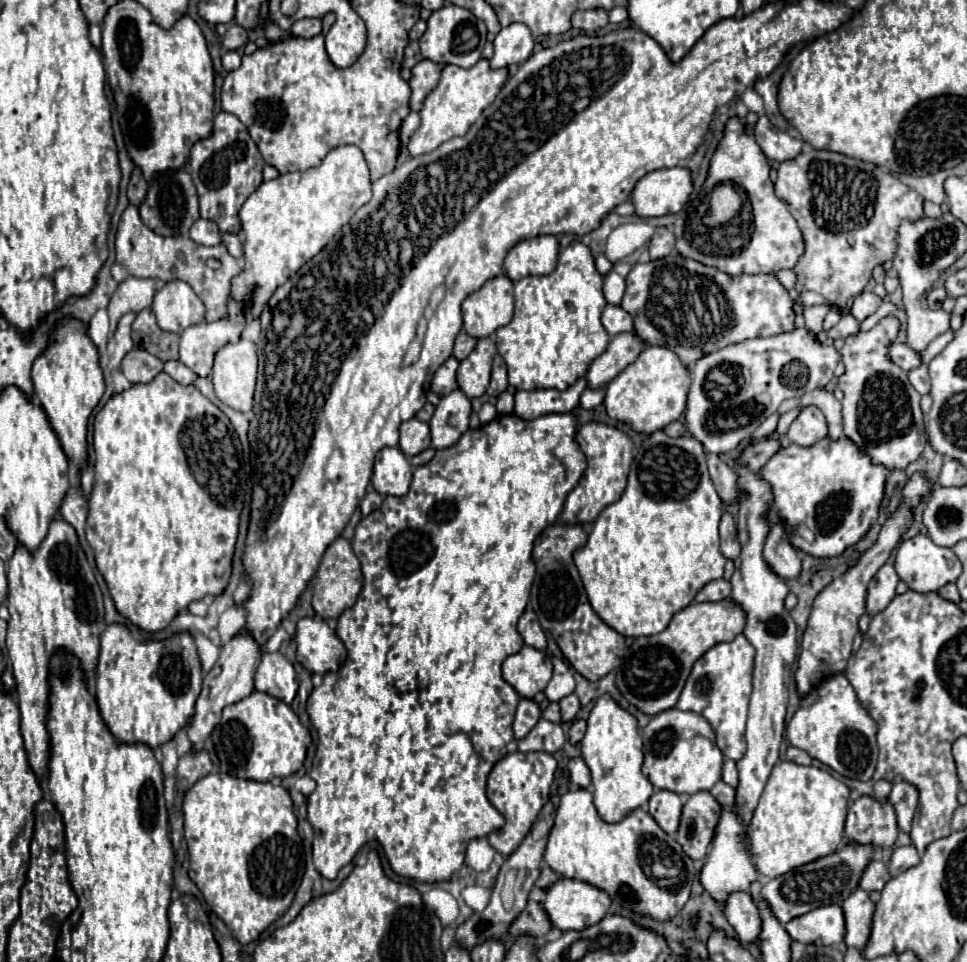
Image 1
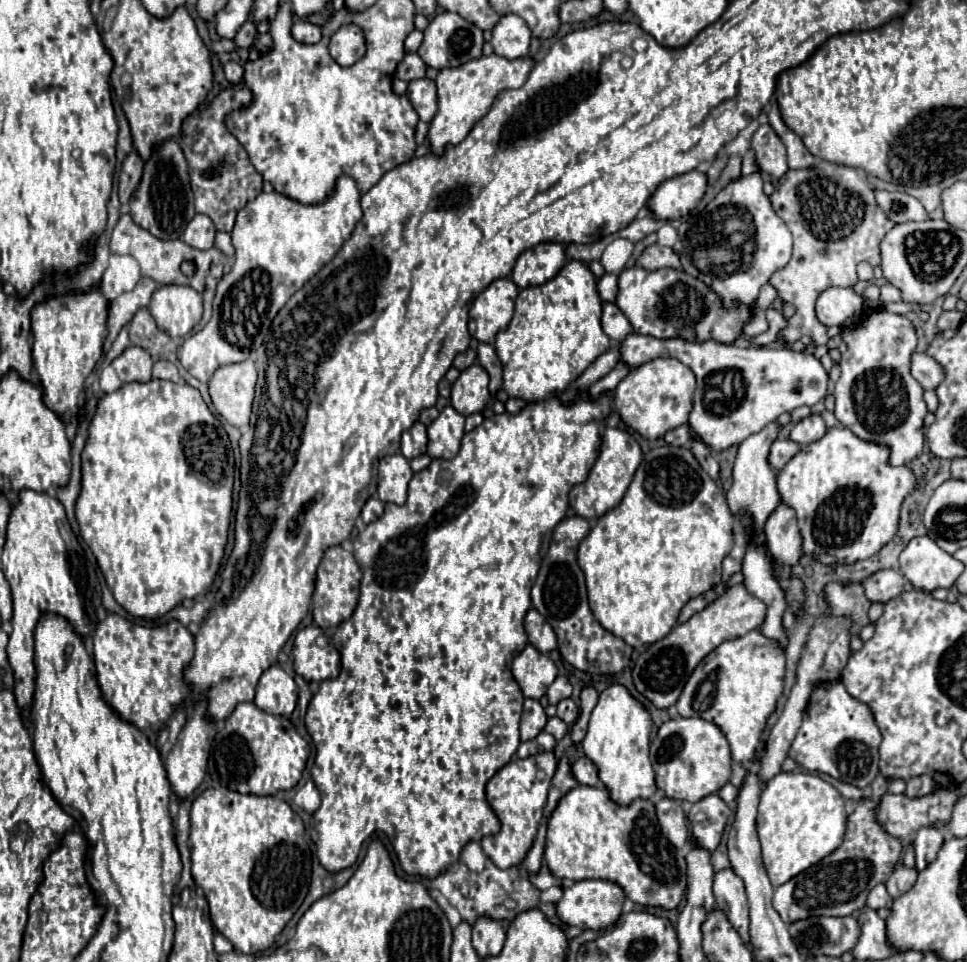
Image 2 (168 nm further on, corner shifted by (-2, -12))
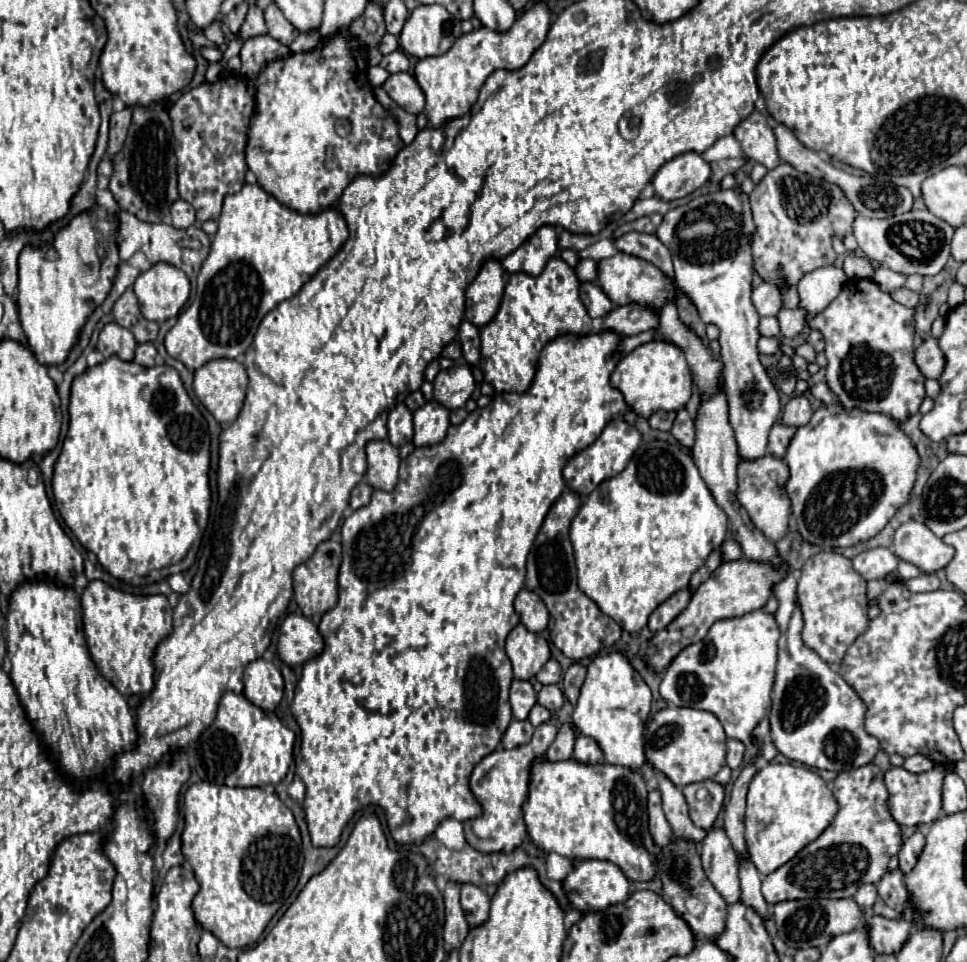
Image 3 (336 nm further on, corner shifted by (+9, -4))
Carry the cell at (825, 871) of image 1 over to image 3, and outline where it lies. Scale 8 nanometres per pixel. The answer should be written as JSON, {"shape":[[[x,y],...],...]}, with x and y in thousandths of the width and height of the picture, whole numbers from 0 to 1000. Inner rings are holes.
{"shape":[[[906,794],[869,802],[860,813],[860,823],[869,838],[860,857],[817,896],[790,913],[788,931],[796,942],[827,933],[879,933],[891,917],[906,919],[916,909],[920,892],[929,888],[933,863],[920,846],[914,805]]]}

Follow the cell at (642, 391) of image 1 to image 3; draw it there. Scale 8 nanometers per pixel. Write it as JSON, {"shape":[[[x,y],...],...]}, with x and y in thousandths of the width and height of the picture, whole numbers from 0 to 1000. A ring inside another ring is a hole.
{"shape":[[[674,353],[649,366],[639,376],[631,397],[645,410],[649,422],[666,435],[678,426],[703,426],[716,412],[716,387],[709,376],[707,364],[689,353]]]}

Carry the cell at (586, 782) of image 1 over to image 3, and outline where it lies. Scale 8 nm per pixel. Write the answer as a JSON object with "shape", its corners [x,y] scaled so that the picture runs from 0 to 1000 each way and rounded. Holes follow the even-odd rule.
{"shape":[[[602,763],[596,767],[594,788],[600,790],[600,792],[625,792],[623,778],[616,773],[616,769],[608,767],[608,765],[602,765]]]}

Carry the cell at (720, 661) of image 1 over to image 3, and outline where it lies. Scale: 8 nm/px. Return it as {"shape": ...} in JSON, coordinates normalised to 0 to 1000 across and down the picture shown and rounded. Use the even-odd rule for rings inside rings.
{"shape":[[[790,634],[740,644],[728,665],[709,672],[687,696],[683,723],[697,734],[726,736],[740,742],[753,767],[771,771],[796,736],[805,663],[807,653],[800,638],[792,638]]]}

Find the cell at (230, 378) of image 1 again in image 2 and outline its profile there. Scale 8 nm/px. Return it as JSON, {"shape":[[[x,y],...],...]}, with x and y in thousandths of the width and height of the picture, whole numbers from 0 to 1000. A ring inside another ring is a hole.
{"shape":[[[262,374],[226,380],[216,395],[216,410],[222,426],[247,447],[257,445],[266,383]]]}

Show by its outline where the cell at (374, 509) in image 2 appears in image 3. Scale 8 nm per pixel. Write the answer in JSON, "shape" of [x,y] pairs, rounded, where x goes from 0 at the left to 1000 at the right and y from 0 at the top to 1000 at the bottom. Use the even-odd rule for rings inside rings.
{"shape":[[[372,501],[366,509],[364,509],[364,518],[362,518],[362,526],[364,530],[370,530],[372,526],[378,526],[383,522],[383,516],[385,516],[385,505],[378,503],[378,501]]]}

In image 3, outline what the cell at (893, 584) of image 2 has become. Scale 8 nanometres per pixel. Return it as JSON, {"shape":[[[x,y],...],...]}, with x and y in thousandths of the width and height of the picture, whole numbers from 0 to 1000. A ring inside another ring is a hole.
{"shape":[[[900,570],[881,580],[883,593],[896,603],[912,603],[929,588],[929,580],[920,570]]]}

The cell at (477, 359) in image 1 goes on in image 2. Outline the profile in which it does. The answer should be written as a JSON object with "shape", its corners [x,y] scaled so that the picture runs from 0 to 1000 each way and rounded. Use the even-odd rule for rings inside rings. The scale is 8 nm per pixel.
{"shape":[[[489,378],[477,387],[466,401],[466,422],[479,432],[497,428],[506,416],[506,389],[497,378]]]}

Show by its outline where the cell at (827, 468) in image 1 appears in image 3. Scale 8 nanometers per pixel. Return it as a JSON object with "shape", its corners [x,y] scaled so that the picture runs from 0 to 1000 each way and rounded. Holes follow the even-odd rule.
{"shape":[[[871,420],[848,422],[840,437],[823,447],[811,478],[817,486],[813,509],[819,520],[825,553],[834,563],[852,572],[883,568],[906,557],[927,530],[939,522],[951,480],[943,457],[933,449],[927,437],[910,428],[896,428],[889,424],[875,426]]]}

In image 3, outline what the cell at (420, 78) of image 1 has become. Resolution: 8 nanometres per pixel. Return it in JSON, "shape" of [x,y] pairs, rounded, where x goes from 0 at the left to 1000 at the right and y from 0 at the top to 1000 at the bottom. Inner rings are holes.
{"shape":[[[422,75],[403,77],[401,83],[395,87],[395,91],[420,116],[434,119],[438,114],[438,96],[430,87],[428,79],[424,79]]]}

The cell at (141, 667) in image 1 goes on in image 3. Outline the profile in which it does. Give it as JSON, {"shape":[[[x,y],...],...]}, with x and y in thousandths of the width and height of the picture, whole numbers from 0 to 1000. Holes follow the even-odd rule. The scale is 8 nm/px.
{"shape":[[[95,603],[83,624],[91,676],[103,701],[126,721],[153,721],[159,713],[159,674],[178,657],[178,630],[174,622],[170,617],[132,617]]]}

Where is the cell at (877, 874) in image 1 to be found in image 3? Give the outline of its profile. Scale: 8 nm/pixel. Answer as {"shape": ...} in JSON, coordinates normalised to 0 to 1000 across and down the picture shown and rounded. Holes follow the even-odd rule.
{"shape":[[[893,919],[893,921],[889,921],[889,925],[883,929],[883,936],[887,938],[887,942],[889,942],[891,946],[902,946],[904,938],[908,936],[908,925],[906,925],[906,921],[904,921],[904,919]]]}

